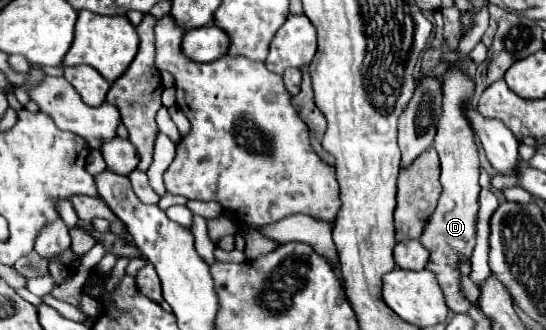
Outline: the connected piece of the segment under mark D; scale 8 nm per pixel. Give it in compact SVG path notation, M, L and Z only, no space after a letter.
M451 70L443 76L443 116L437 126L435 136L435 150L439 152L441 160L441 184L443 194L439 198L437 210L433 212L421 242L429 250L429 262L427 270L431 270L447 298L447 306L455 312L467 312L471 308L471 302L463 296L461 288L461 270L459 262L469 260L473 254L475 238L477 238L477 198L481 192L479 186L479 152L475 144L473 128L469 126L469 120L463 114L463 104L469 102L473 96L473 80L467 78L463 70Z

